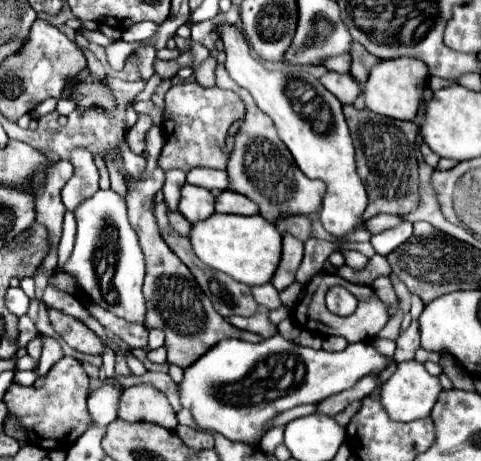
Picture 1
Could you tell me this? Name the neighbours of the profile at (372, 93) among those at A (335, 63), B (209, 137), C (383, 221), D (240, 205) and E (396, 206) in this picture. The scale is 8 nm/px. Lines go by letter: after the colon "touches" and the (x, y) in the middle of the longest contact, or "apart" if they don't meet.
A: apart
B: apart
C: apart
D: apart
E: touches (386, 115)

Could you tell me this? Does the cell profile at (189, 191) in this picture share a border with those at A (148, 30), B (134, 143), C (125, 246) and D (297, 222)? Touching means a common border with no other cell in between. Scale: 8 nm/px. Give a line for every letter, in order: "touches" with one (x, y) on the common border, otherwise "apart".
A: apart
B: apart
C: apart
D: apart

